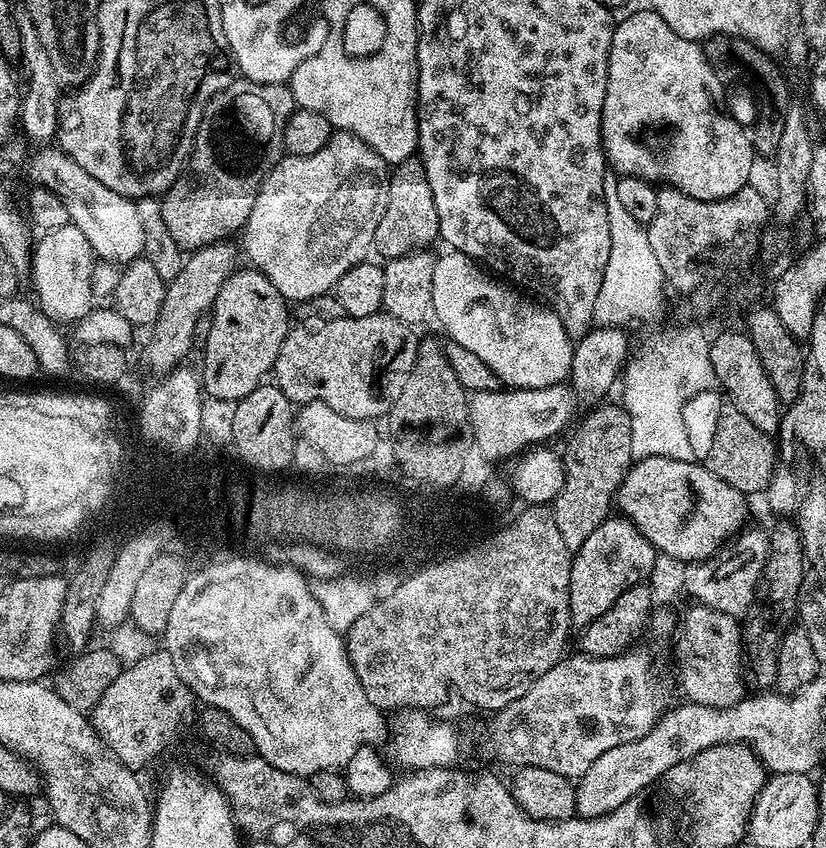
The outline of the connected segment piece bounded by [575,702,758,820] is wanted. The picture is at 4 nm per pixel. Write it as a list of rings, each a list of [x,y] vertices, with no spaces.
[[[684,702],[681,708],[665,711],[656,721],[656,727],[646,733],[641,740],[626,742],[606,750],[590,770],[586,770],[575,781],[576,810],[583,819],[608,816],[622,807],[627,800],[636,800],[643,788],[659,781],[681,760],[690,760],[693,756],[712,748],[716,744],[729,742],[752,742],[757,739],[758,724],[752,720],[743,720],[743,707],[711,708],[701,704]]]

